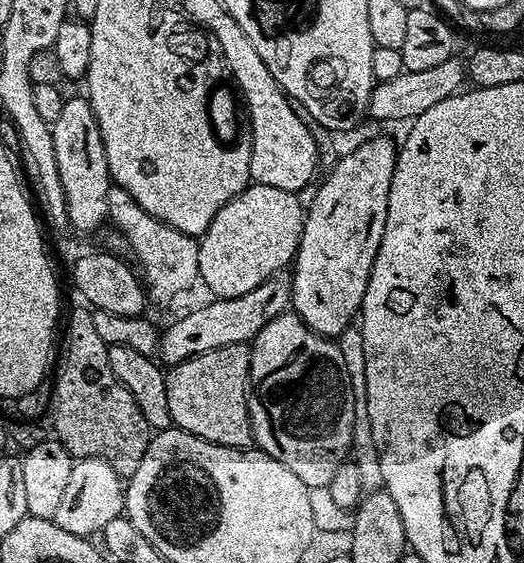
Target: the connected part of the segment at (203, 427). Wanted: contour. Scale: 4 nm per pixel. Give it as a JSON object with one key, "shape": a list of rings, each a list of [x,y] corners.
{"shape":[[[236,343],[176,364],[165,376],[172,426],[215,445],[248,448],[253,443],[247,390],[249,353],[246,344]]]}

